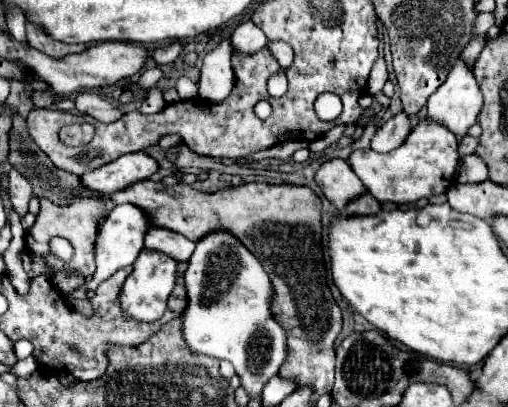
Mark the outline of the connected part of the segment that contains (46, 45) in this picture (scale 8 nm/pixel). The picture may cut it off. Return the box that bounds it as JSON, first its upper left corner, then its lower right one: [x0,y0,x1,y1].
[26,24,86,58]

